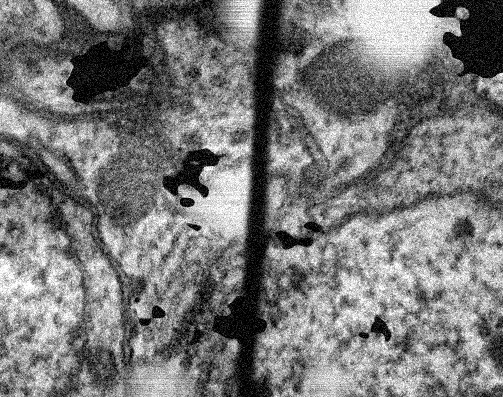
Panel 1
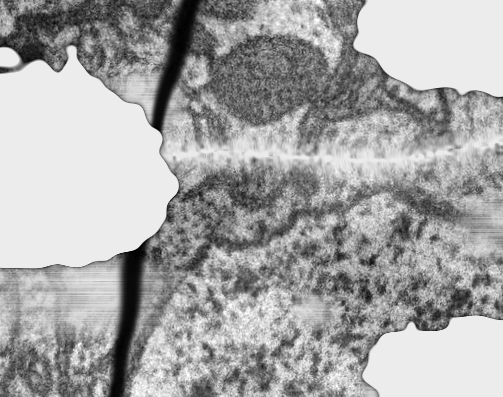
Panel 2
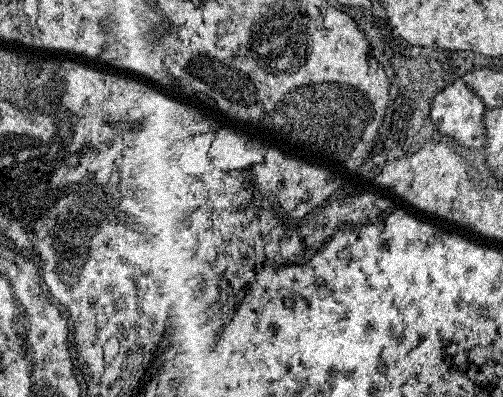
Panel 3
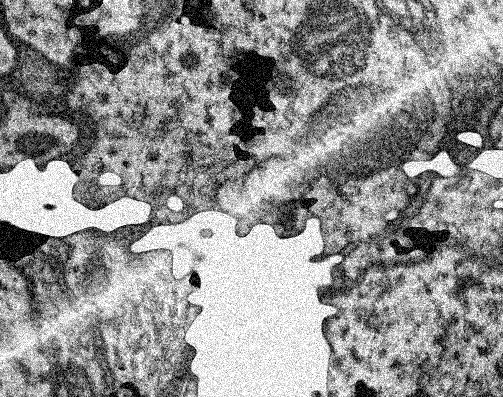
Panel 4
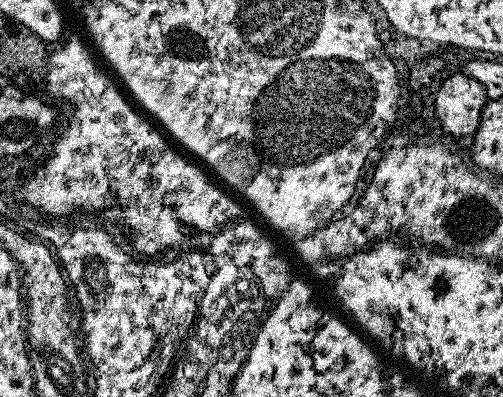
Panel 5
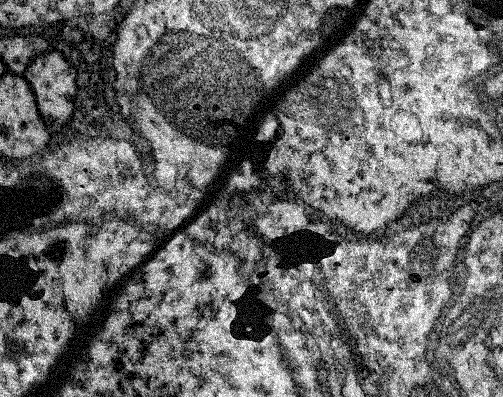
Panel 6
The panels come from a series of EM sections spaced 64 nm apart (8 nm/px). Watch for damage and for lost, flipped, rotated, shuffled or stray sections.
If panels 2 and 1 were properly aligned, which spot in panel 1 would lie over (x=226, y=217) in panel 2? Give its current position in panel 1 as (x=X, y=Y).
(x=281, y=216)

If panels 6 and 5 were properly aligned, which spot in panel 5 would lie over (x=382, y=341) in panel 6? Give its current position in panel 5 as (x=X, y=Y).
(x=139, y=371)

